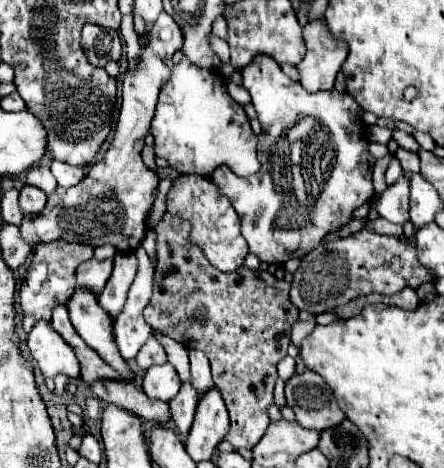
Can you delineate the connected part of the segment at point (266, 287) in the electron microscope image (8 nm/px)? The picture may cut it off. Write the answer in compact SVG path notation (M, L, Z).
M164 214L164 218L158 222L158 226L154 228L158 238L156 238L156 252L158 252L158 260L156 260L156 276L154 276L154 294L148 302L148 306L144 308L144 318L146 318L146 324L154 330L154 332L162 332L164 336L170 336L182 344L186 344L188 348L194 348L194 350L202 350L208 360L210 360L210 366L212 366L212 378L214 378L214 384L218 388L218 392L222 392L222 398L224 398L224 404L226 404L226 410L228 410L228 416L230 416L230 430L226 434L226 440L236 448L252 448L260 438L262 434L266 432L268 424L270 424L270 418L268 418L268 408L272 406L274 398L272 398L272 392L274 392L274 384L276 384L276 364L286 358L286 348L290 344L290 328L292 324L298 320L298 308L290 302L290 282L286 280L278 280L274 274L270 274L268 270L248 270L248 268L238 268L238 272L218 272L216 266L212 266L202 248L198 248L198 244L194 244L190 240L190 222L188 220L182 220L174 214Z

